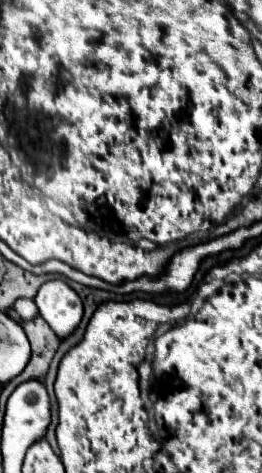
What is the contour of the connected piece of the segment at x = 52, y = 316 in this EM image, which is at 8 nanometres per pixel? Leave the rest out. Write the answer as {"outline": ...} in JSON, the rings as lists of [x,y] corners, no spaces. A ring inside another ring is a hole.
{"outline":[[[63,280],[45,282],[33,300],[41,318],[45,318],[45,322],[55,330],[59,338],[69,336],[83,316],[81,298]]]}

